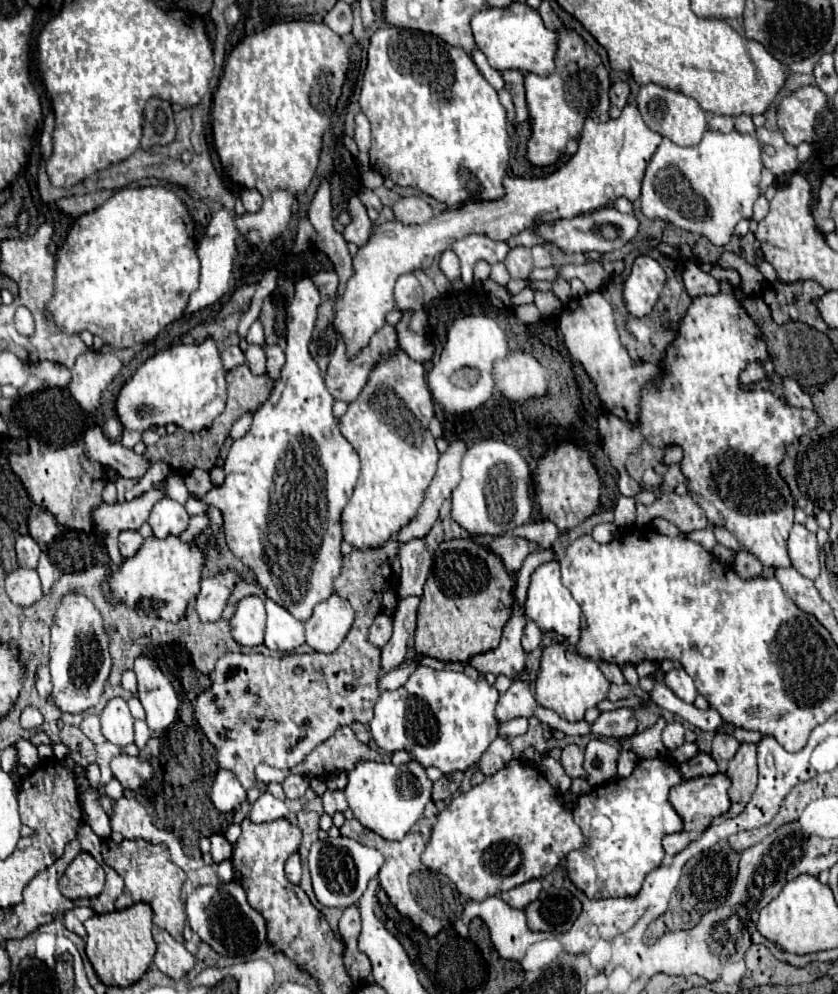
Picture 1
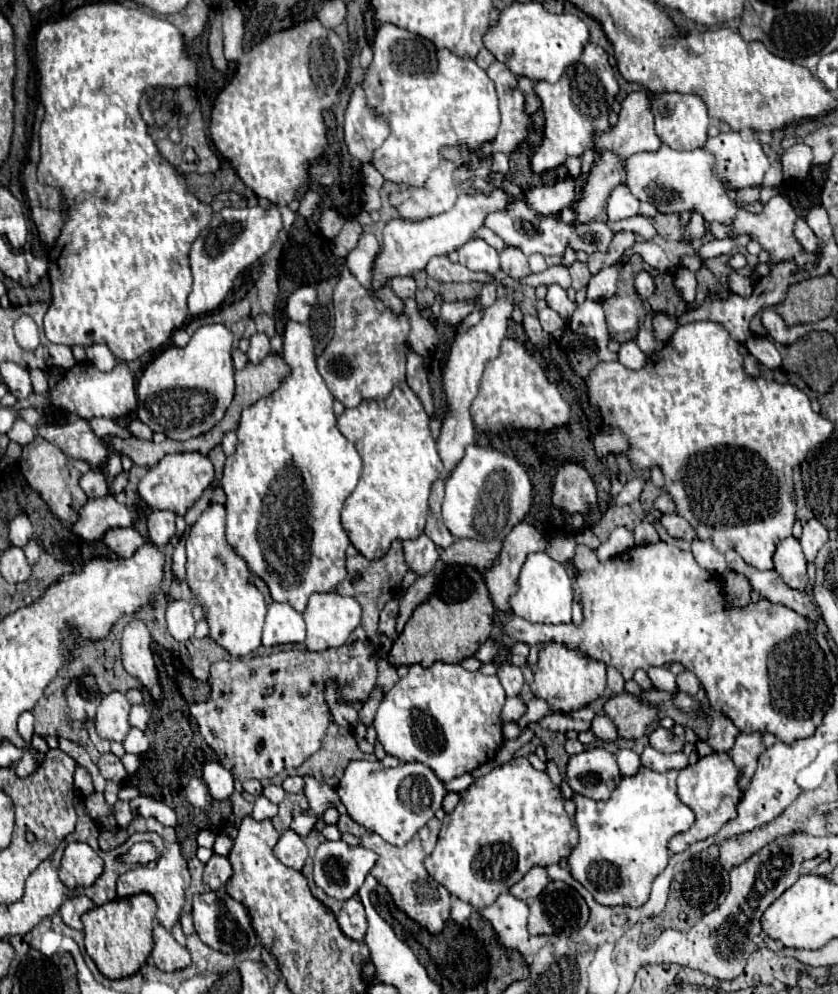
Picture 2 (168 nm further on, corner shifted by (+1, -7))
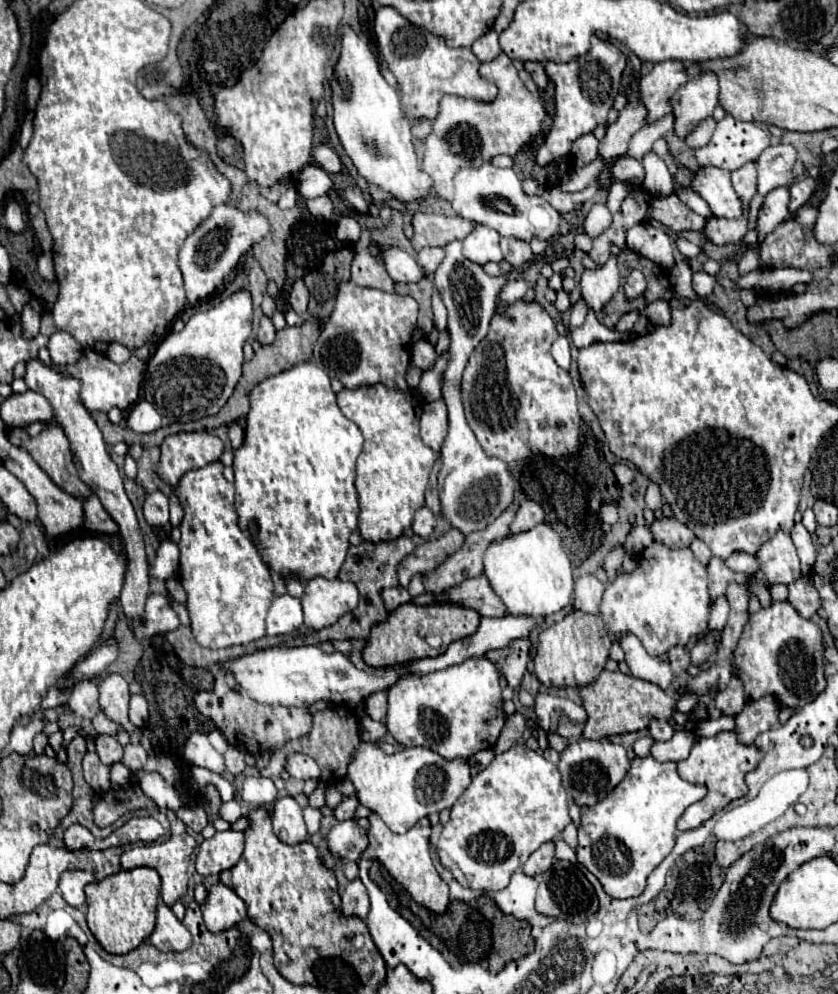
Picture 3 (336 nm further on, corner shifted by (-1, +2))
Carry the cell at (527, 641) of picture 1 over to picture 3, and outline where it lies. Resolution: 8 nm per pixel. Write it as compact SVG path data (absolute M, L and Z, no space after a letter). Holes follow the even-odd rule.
M517 638L505 648L491 650L491 654L485 654L487 658L491 658L491 662L495 662L495 666L499 666L499 672L507 678L507 684L511 688L519 688L521 684L529 662L529 646L529 638Z

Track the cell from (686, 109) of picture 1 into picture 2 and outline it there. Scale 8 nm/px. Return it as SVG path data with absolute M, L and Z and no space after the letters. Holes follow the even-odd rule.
M659 93L653 97L653 115L655 115L657 135L665 145L679 149L679 151L691 151L691 149L705 145L707 129L709 129L709 115L699 95Z

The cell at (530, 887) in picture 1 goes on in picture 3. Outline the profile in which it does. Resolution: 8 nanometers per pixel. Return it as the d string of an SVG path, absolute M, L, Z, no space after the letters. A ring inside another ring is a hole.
M553 842L543 844L539 850L535 850L535 852L529 856L529 860L523 864L521 870L523 870L527 876L539 876L539 874L547 872L547 870L551 868L551 864L553 864L553 850L555 850L555 844L553 844Z

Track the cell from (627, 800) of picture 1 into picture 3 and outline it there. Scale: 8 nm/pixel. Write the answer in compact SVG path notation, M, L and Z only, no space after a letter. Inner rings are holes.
M651 756L635 758L627 776L601 802L581 810L577 860L603 884L611 898L643 894L647 876L673 850L677 820L705 794L703 786L681 780L673 762L657 762Z

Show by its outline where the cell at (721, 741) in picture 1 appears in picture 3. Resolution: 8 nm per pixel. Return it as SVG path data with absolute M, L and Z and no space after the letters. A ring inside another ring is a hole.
M731 678L729 686L717 694L715 698L715 708L725 714L725 716L737 716L745 706L745 694L743 694L743 684L739 678Z

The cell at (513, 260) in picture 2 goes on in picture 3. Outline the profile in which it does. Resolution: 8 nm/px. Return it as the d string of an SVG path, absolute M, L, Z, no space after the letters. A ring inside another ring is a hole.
M501 238L501 250L503 250L503 258L513 266L519 268L525 262L529 262L533 258L531 246L523 240L515 240L515 238Z

